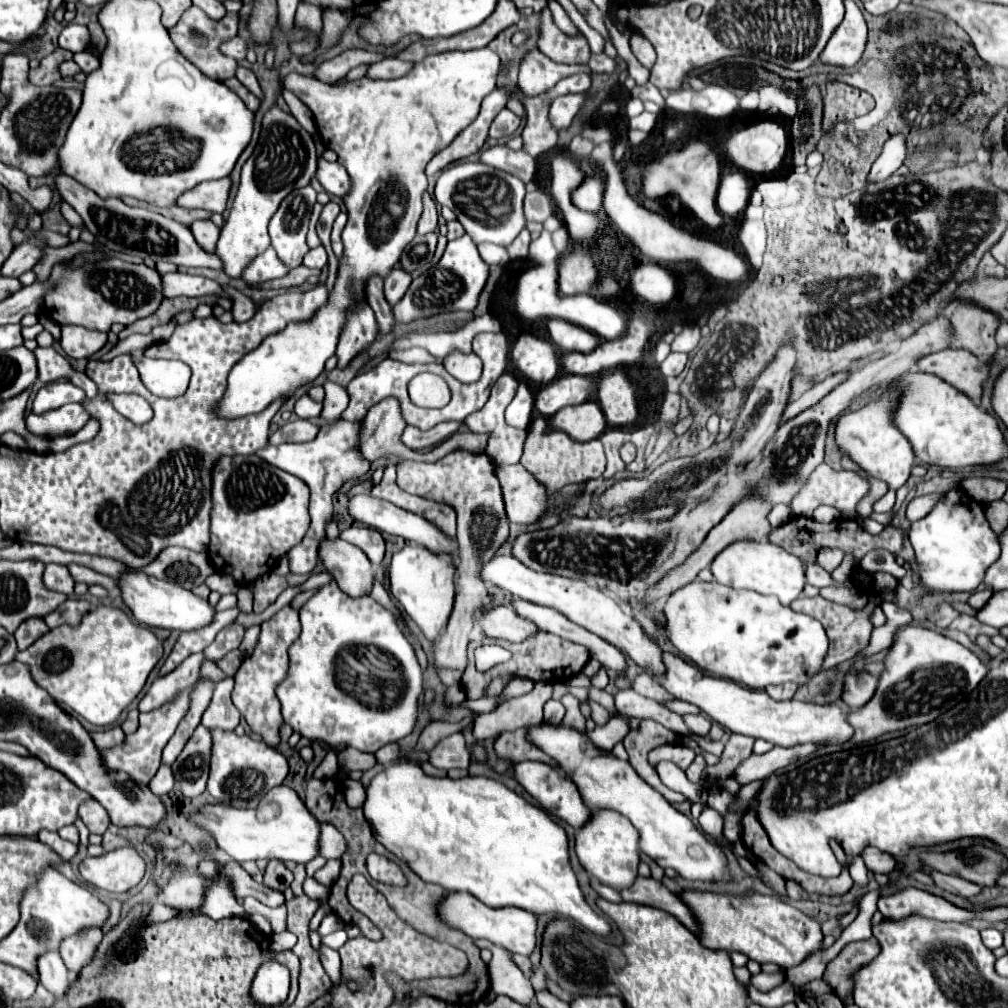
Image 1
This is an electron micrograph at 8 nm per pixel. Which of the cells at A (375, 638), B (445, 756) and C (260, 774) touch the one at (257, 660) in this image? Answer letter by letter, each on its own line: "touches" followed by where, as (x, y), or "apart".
A: touches (287, 669)
B: apart
C: touches (268, 744)

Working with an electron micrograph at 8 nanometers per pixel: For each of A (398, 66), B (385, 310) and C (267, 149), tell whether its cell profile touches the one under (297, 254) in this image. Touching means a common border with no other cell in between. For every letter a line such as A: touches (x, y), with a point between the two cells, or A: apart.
A: apart
B: apart
C: touches (278, 208)

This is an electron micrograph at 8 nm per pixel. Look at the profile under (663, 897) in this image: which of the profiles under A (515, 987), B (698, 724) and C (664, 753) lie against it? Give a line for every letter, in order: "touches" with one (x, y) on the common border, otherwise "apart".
A: apart
B: apart
C: apart

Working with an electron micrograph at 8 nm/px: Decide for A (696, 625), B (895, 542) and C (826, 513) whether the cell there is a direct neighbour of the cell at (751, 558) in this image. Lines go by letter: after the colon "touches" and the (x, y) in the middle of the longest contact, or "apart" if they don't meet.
A: touches (752, 590)
B: touches (787, 550)
C: apart

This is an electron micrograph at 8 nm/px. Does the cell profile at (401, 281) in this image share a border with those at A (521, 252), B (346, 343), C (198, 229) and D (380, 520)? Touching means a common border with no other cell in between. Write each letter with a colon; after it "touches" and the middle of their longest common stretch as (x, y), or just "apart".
A: apart
B: apart
C: apart
D: apart

